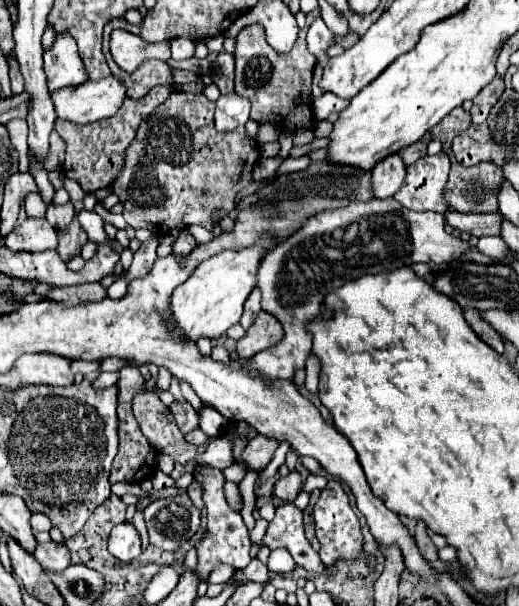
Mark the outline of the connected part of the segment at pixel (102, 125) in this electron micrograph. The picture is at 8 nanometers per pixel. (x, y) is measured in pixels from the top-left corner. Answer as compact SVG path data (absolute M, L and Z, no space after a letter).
M156 86L144 98L138 98L138 100L126 98L122 108L118 110L118 114L114 114L112 118L94 122L94 124L82 126L82 124L74 124L74 122L56 118L54 130L66 142L66 160L62 166L64 176L76 180L82 186L82 190L86 190L86 192L94 192L94 190L110 186L120 176L120 170L122 170L124 158L126 158L126 148L136 138L136 130L138 130L140 122L150 112L154 112L154 108L158 108L162 102L166 102L166 98L170 94L172 94L170 86Z

